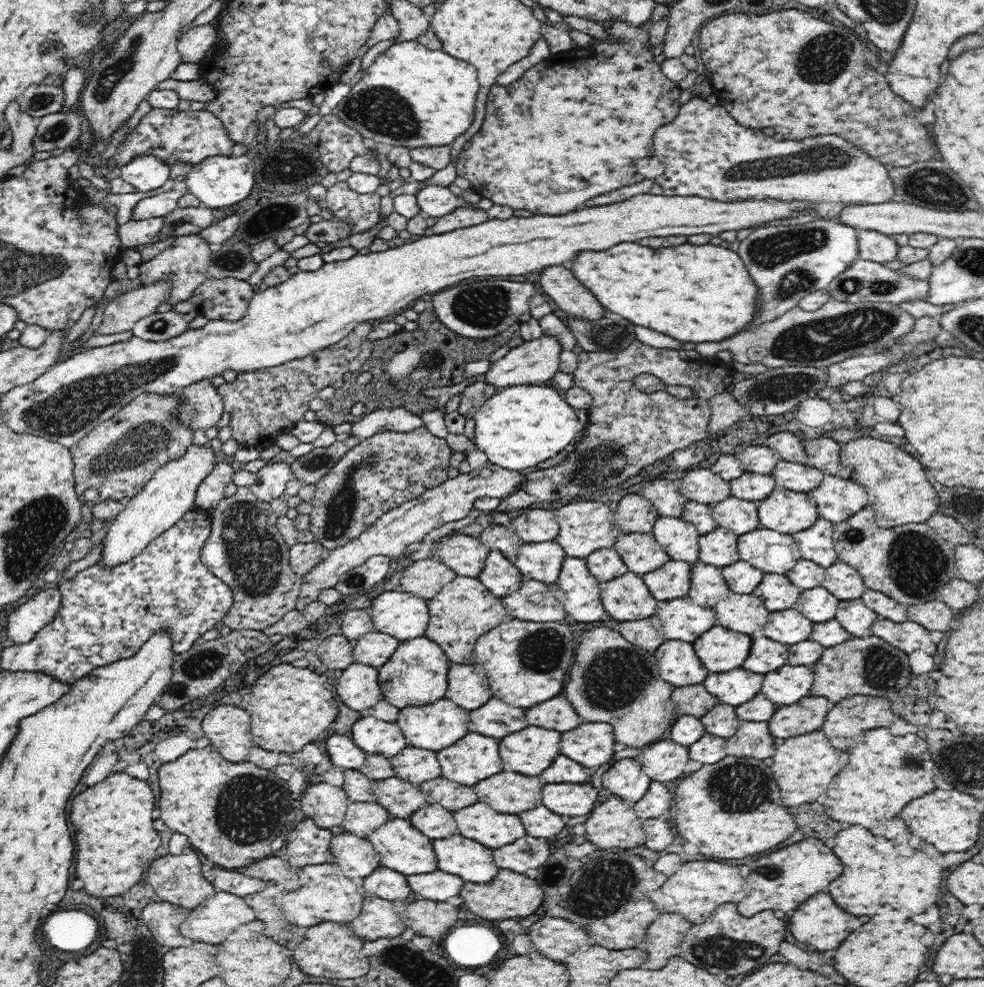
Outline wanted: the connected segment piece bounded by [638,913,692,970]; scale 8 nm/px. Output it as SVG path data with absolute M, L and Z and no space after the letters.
M661 913L659 918L648 928L644 942L638 948L647 952L647 962L643 968L660 970L673 957L679 957L682 941L692 924L682 915Z

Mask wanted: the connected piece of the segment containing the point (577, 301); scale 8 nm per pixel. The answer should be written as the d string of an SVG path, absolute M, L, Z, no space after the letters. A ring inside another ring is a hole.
M567 265L546 266L539 271L539 282L542 290L573 317L596 320L604 316L604 307L598 299L584 286Z

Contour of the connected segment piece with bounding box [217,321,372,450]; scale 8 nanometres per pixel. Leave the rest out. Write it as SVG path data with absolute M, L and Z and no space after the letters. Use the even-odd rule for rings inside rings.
M369 321L361 322L340 342L311 354L302 360L285 362L280 366L260 369L254 372L238 373L236 380L224 383L217 392L230 415L231 439L238 447L253 447L264 450L276 443L277 437L289 431L309 411L308 403L318 398L322 388L332 386L348 372L348 363L354 360L362 342L368 339L372 330Z

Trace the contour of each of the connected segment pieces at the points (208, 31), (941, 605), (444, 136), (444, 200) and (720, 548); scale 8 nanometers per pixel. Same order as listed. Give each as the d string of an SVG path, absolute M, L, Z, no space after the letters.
M211 23L191 27L182 32L177 42L180 62L199 64L206 52L215 46L217 34Z
M943 600L907 606L907 620L921 624L926 630L948 633L955 623L955 612Z
M417 40L395 42L363 74L332 112L364 139L384 148L448 146L474 120L478 98L476 68L445 51L430 50Z
M426 185L415 197L421 213L426 217L445 216L463 204L458 195L442 185Z
M716 527L712 532L699 538L700 562L723 569L740 561L737 549L737 535L724 527Z

